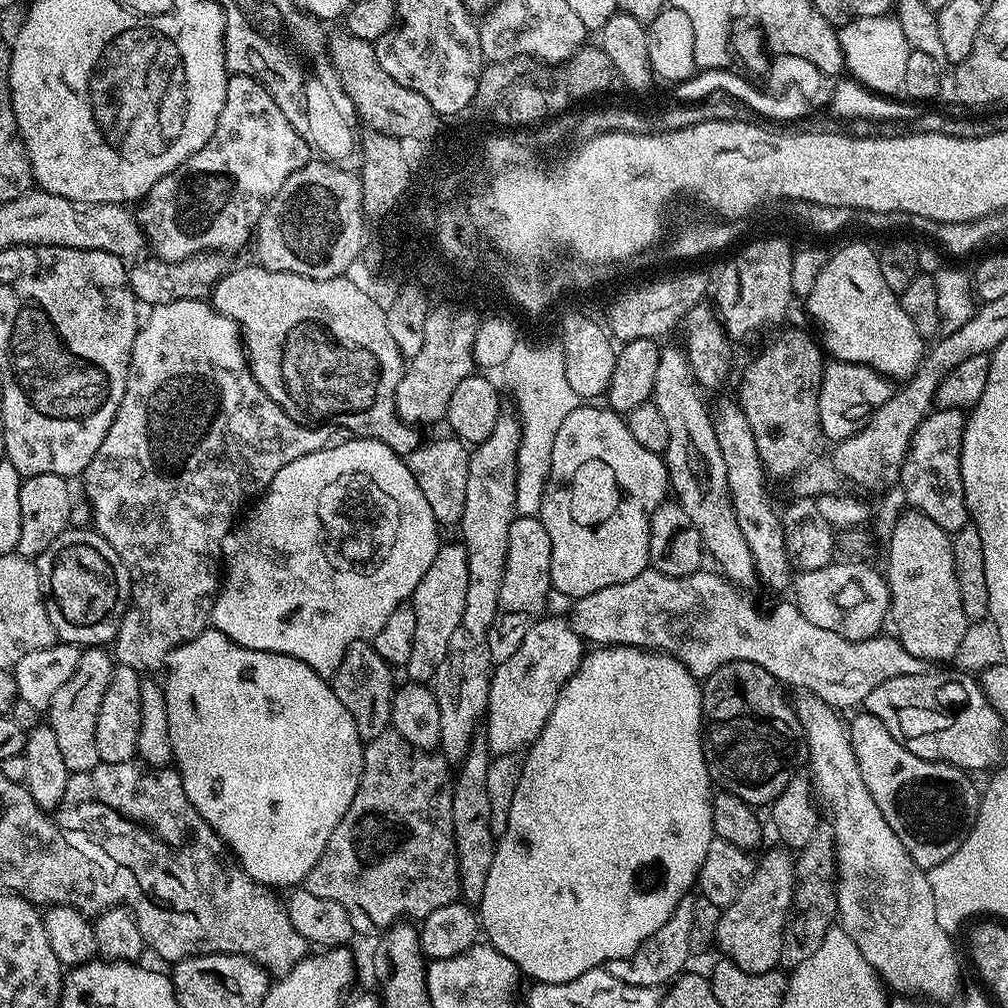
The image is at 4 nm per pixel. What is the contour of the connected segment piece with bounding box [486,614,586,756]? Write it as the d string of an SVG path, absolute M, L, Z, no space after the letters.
M545 615L522 638L522 646L510 654L510 658L499 661L492 669L492 681L488 683L488 711L486 713L486 739L488 747L497 756L505 756L508 752L519 753L527 749L538 738L538 734L546 726L550 718L550 710L554 710L554 702L558 702L558 694L564 683L576 673L586 655L586 644L571 623L560 616Z

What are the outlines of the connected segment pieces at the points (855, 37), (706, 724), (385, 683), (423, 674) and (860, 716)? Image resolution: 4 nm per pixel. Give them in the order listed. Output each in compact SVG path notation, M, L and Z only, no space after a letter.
M895 15L859 16L856 20L847 21L839 29L839 34L847 71L860 84L879 94L896 94L892 92L899 93L903 89L906 62L912 47L906 42L906 34L902 34L902 26Z
M732 661L721 666L703 681L700 690L702 706L702 739L708 775L723 791L732 792L742 802L753 806L771 805L786 790L786 782L805 767L808 743L802 722L798 722L793 701L783 692L780 681L754 661Z
M359 640L354 642L342 654L342 662L338 662L338 670L330 678L334 694L338 694L338 702L346 706L350 718L354 718L354 726L358 730L360 739L367 742L378 738L378 734L389 731L392 722L392 684L393 665L388 664L374 650L371 642Z
M441 543L438 554L434 554L434 562L430 562L430 570L422 574L422 582L412 591L410 603L414 610L414 637L413 645L410 646L410 658L404 665L407 679L413 683L429 683L438 670L438 665L446 658L447 647L454 634L455 627L462 622L462 610L466 610L466 550L463 543Z
M863 710L857 711L856 717L848 724L848 737L854 746L854 758L858 758L858 770L862 770L862 782L866 782L866 790L870 790L870 798L878 802L878 810L882 810L882 818L890 822L890 830L898 834L902 846L906 846L906 854L914 858L919 868L925 870L938 866L962 846L968 836L968 831L976 825L976 815L980 809L981 793L976 792L972 785L973 777L969 773L954 767L952 764L942 764L938 760L923 760L918 754L910 754L874 714Z

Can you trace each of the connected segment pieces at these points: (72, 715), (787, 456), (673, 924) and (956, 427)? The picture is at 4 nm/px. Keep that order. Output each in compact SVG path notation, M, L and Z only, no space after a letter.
M85 647L80 653L78 670L70 674L68 681L58 689L58 694L52 696L50 706L46 709L46 722L58 738L58 747L69 773L94 770L94 766L102 763L96 737L98 710L102 710L102 697L106 695L106 686L110 686L113 667L114 656L107 647Z
M796 328L782 333L753 360L740 380L738 403L752 427L756 449L769 477L793 476L813 459L816 443L822 440L818 400L826 356L813 340Z
M692 894L684 896L682 902L678 902L674 914L670 914L665 924L658 926L658 930L654 930L654 934L650 934L650 938L646 938L646 942L638 946L638 950L634 950L621 960L608 961L606 965L608 972L622 982L630 982L630 986L659 989L660 984L671 985L672 981L689 967L690 929L692 929L696 899L697 897Z
M936 408L914 430L908 452L900 467L899 491L904 491L909 509L926 514L930 522L942 526L946 533L962 530L970 522L966 494L962 486L960 451L966 416L958 408Z

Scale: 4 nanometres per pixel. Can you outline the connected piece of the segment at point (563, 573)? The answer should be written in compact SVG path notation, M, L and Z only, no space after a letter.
M607 406L601 408L580 408L573 407L570 414L566 414L566 422L558 426L558 434L554 434L554 450L552 461L548 471L548 484L544 488L542 506L538 518L546 526L546 534L550 534L550 578L553 589L564 596L579 598L586 594L594 594L594 590L606 590L606 586L614 586L622 582L630 582L630 578L638 578L645 568L649 567L648 562L648 523L654 514L654 510L664 503L669 495L670 485L668 483L668 468L664 464L664 457L661 453L646 450L646 446L638 446L634 434L630 434L628 421L619 412L613 412Z

